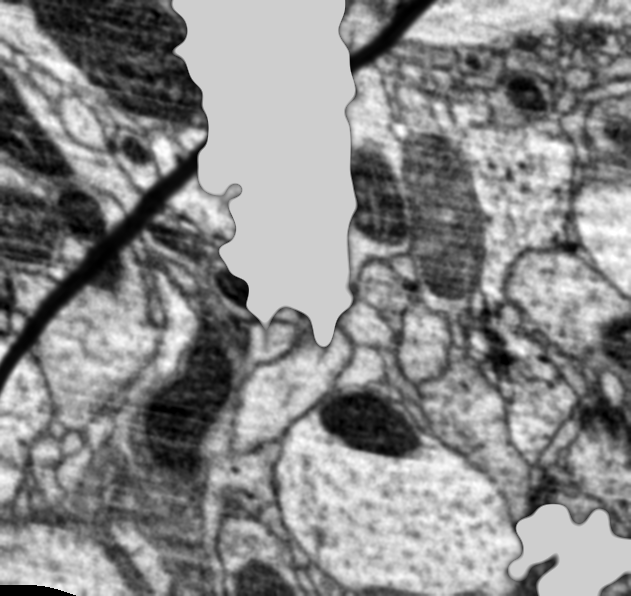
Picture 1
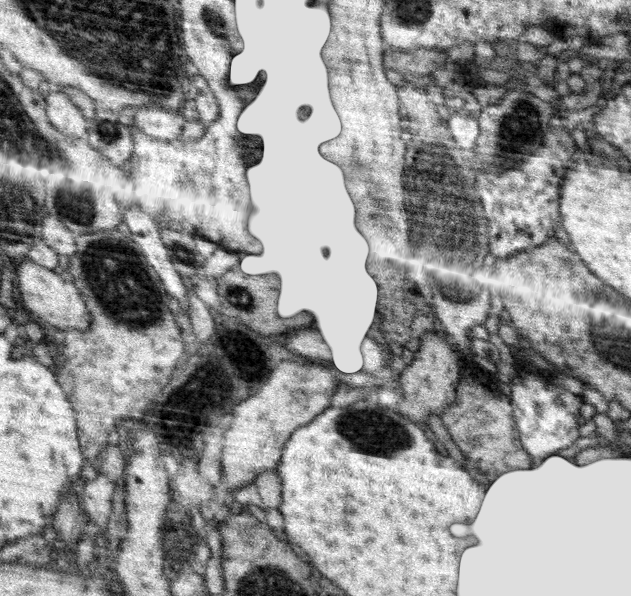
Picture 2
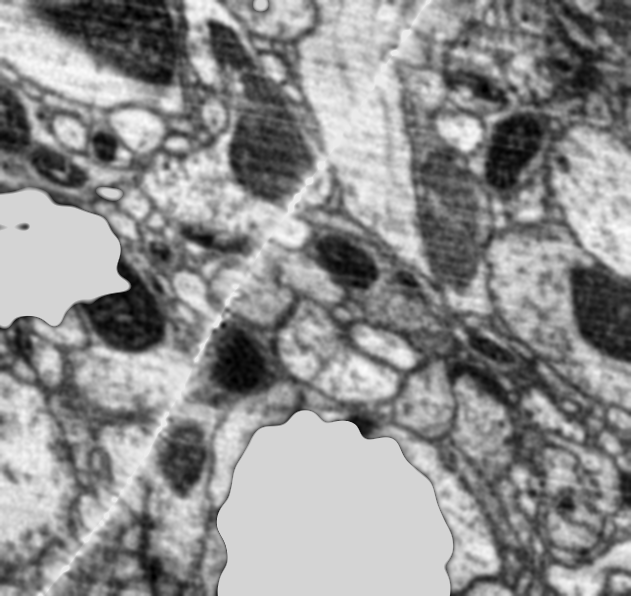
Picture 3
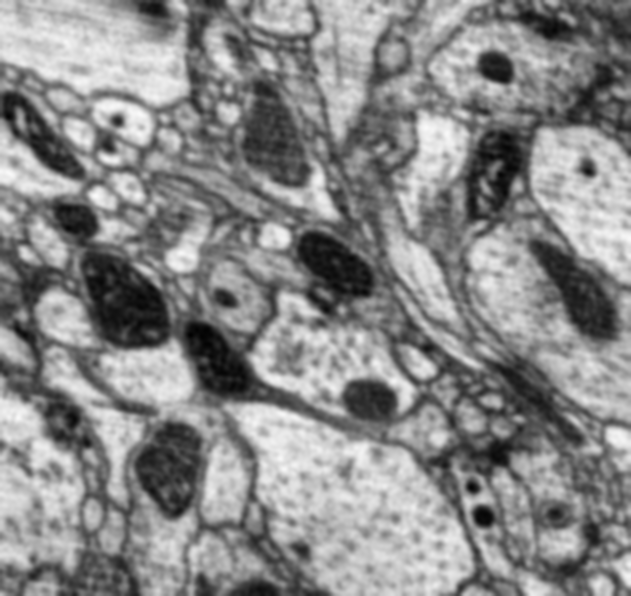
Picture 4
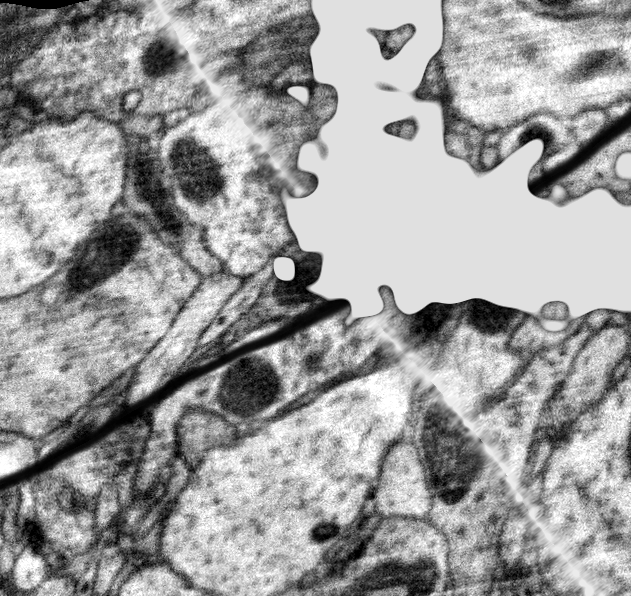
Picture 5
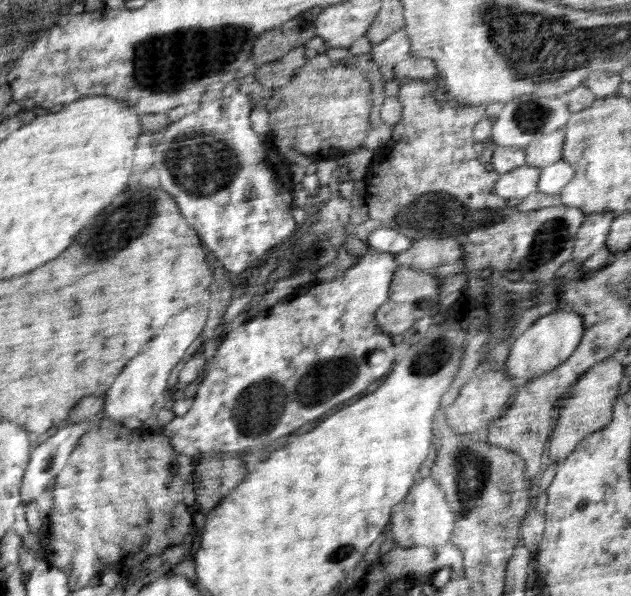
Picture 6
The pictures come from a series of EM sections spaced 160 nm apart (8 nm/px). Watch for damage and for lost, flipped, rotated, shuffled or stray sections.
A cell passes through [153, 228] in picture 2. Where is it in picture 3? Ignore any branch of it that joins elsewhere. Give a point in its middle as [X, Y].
[126, 227]

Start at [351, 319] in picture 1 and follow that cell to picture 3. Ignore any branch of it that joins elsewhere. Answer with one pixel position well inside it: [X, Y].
[300, 272]

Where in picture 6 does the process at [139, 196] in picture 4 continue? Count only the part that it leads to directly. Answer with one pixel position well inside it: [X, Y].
[519, 183]

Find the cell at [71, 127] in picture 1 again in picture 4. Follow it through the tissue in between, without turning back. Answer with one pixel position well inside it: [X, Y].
[85, 135]

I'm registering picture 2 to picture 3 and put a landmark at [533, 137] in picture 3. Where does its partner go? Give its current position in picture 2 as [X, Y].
[522, 143]

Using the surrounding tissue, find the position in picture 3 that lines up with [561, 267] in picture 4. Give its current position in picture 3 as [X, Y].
[566, 260]

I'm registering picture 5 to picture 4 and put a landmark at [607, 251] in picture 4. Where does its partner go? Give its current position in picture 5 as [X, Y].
[29, 262]

